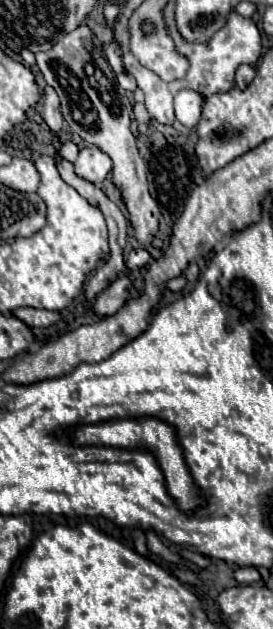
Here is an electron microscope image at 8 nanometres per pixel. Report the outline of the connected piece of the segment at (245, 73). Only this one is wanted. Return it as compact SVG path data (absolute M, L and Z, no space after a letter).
M242 64L242 66L236 70L236 86L238 86L240 90L244 90L244 88L254 80L254 74L256 74L256 68L254 68L254 66Z

